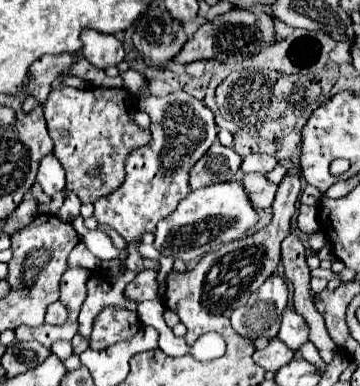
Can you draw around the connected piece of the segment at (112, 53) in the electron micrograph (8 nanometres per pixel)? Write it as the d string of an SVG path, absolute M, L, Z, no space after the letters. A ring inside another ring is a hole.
M83 30L81 42L83 42L83 50L81 50L83 56L95 68L101 68L101 70L105 70L107 66L119 64L125 56L123 44L111 34L103 34L97 30Z

